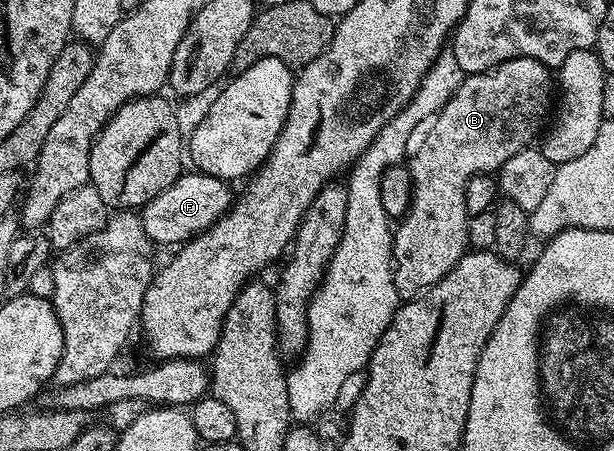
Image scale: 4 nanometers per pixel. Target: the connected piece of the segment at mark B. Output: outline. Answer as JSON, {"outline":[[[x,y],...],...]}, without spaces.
{"outline":[[[514,58],[486,70],[484,74],[468,74],[464,77],[461,88],[453,92],[451,99],[426,127],[428,130],[423,143],[414,147],[409,158],[413,180],[411,206],[405,217],[394,227],[391,243],[393,280],[400,299],[410,300],[424,294],[455,267],[457,260],[461,260],[468,253],[469,215],[465,208],[467,182],[478,174],[497,172],[505,164],[505,160],[509,160],[509,156],[517,156],[517,152],[528,149],[534,143],[531,141],[540,137],[552,110],[553,74],[544,62],[532,58]]]}

